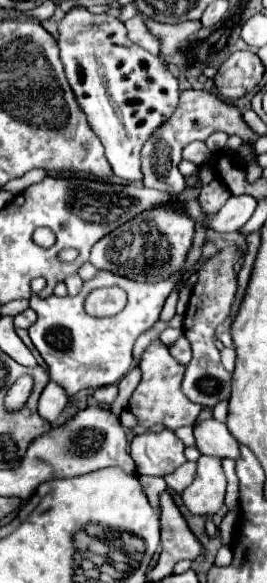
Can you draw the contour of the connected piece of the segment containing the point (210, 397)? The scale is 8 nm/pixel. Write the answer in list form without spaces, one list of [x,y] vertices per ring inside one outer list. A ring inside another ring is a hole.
[[[237,245],[221,249],[217,255],[213,255],[205,265],[199,267],[199,281],[193,287],[193,295],[187,305],[185,313],[185,335],[191,341],[193,347],[193,359],[185,367],[183,377],[183,393],[187,399],[193,399],[199,405],[213,407],[221,399],[229,399],[231,393],[231,373],[223,369],[219,361],[219,351],[215,347],[215,327],[229,315],[229,309],[235,299],[237,291],[237,275],[233,271],[233,265],[243,257],[243,251]]]

